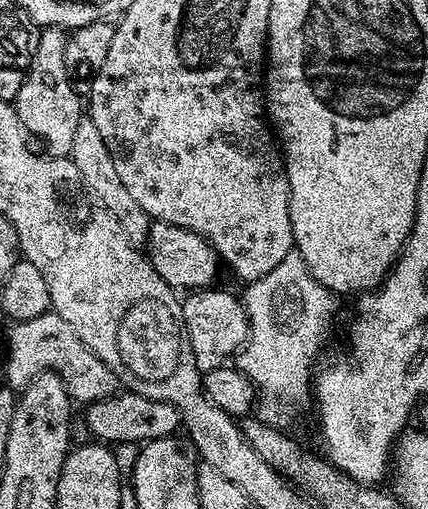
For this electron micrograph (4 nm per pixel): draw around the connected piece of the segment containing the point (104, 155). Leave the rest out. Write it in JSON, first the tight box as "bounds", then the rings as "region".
{"bounds":[69,117,153,249],"region":[[[89,117],[79,120],[69,158],[77,165],[83,178],[83,186],[115,218],[117,225],[121,225],[131,246],[136,249],[142,248],[142,243],[144,246],[151,237],[153,224],[151,215],[145,213],[145,209],[141,209],[141,205],[137,205],[137,201],[133,201],[133,193],[129,193],[129,189],[125,189],[125,185],[121,185],[121,177],[117,174],[117,168],[113,166],[113,161],[109,157],[109,149],[102,140],[97,125],[93,125],[93,121]]]}

